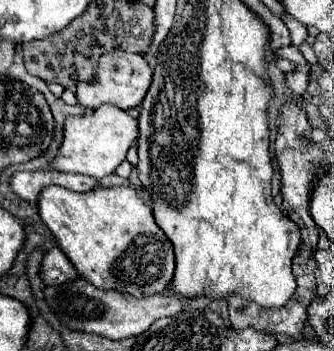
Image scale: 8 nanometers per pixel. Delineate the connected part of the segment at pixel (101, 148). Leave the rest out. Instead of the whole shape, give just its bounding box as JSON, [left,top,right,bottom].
[49,104,137,178]

